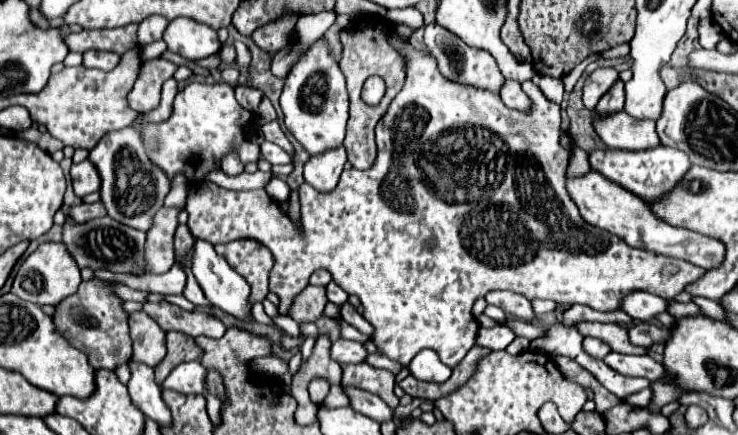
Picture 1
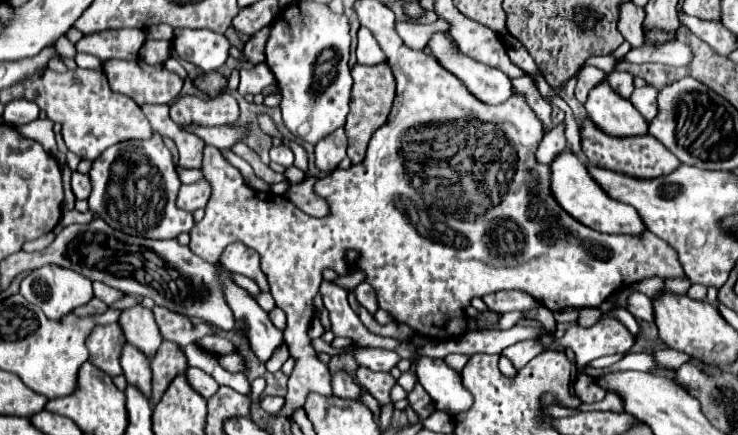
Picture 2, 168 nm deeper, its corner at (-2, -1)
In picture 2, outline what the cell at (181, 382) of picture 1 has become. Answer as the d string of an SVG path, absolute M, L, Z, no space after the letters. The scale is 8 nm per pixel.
M188 368L188 370L186 370L186 378L188 378L188 382L192 384L192 388L194 388L196 392L200 392L204 398L214 396L216 390L218 390L218 382L216 382L212 376L208 376L206 372L198 370L198 368Z

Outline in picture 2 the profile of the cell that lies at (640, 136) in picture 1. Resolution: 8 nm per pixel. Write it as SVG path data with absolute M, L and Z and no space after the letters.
M608 78L590 90L584 108L588 118L610 136L622 138L648 134L648 122L630 104L630 100L622 100L622 96L610 88Z

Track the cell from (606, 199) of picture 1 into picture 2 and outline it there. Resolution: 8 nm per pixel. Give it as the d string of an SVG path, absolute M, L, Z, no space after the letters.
M564 150L558 154L550 164L550 194L554 194L554 200L578 222L582 222L588 228L594 228L598 232L606 234L642 234L646 226L642 224L638 212L632 206L626 206L622 202L616 202L604 194L604 190L590 178L584 162Z

